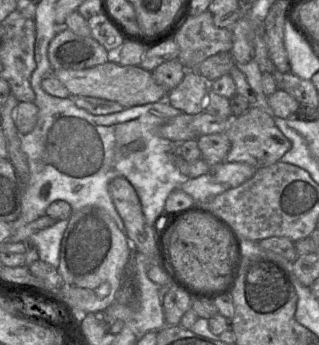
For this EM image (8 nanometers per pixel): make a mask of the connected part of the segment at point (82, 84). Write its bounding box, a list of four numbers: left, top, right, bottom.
[53,59,168,108]

